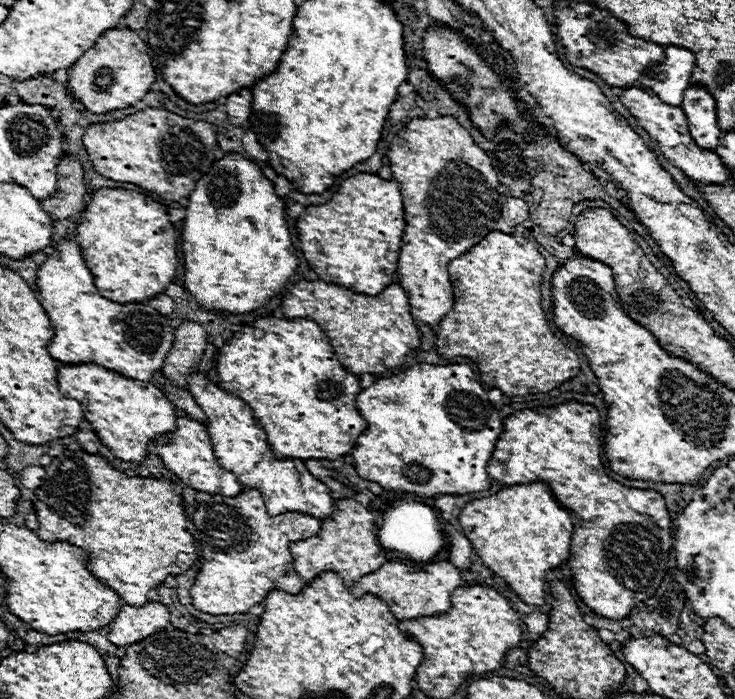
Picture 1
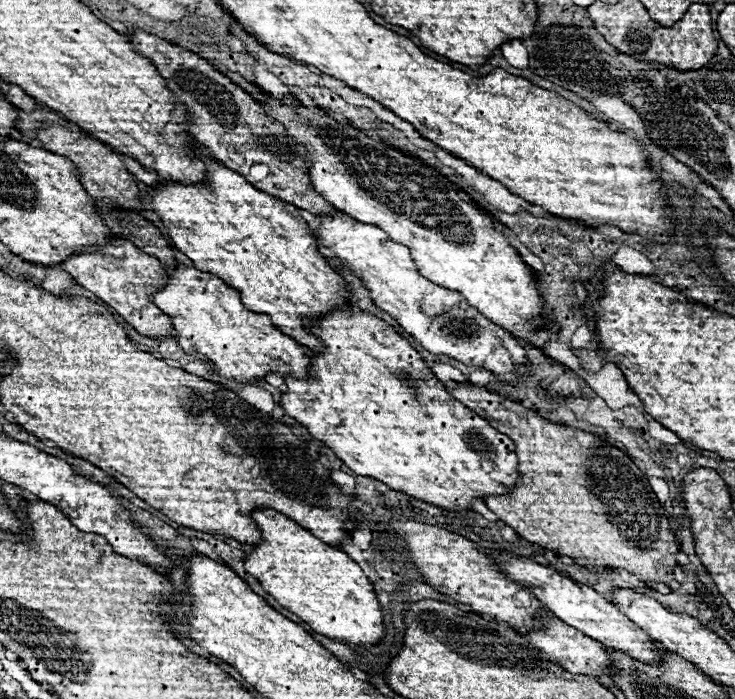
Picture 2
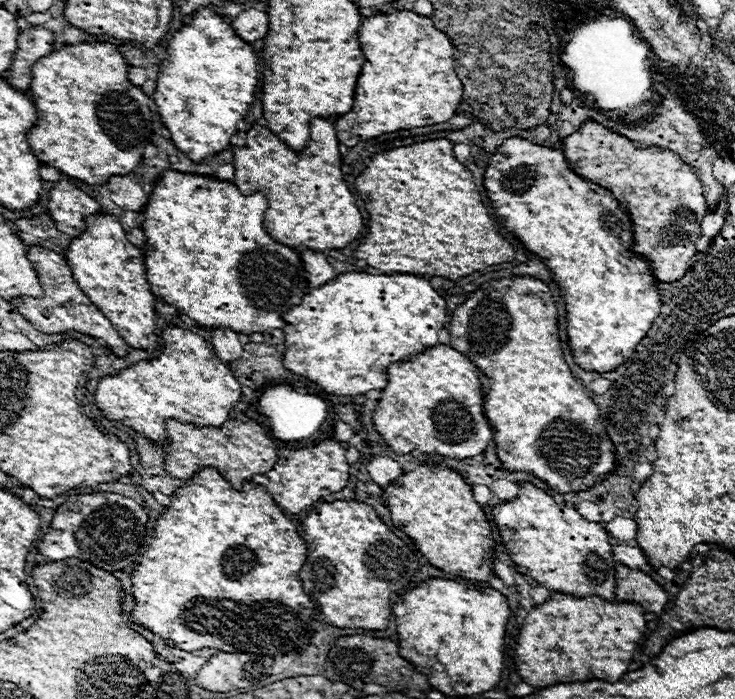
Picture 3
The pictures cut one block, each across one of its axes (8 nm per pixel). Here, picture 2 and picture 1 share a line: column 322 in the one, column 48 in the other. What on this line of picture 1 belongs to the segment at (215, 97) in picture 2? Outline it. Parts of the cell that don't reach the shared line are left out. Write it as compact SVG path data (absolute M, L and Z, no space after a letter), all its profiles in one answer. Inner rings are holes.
M62 156L58 160L58 194L42 200L42 208L56 216L56 220L66 220L76 216L84 208L84 170L74 156Z

